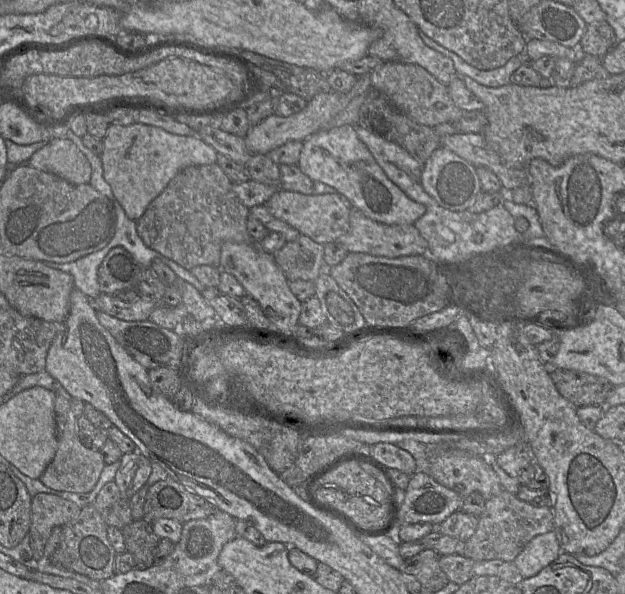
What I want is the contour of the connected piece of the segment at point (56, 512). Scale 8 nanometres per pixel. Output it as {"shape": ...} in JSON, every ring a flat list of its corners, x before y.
{"shape":[[38,493,31,500,30,547,33,559,39,560,52,530,75,519,82,508,70,500,49,493]]}

